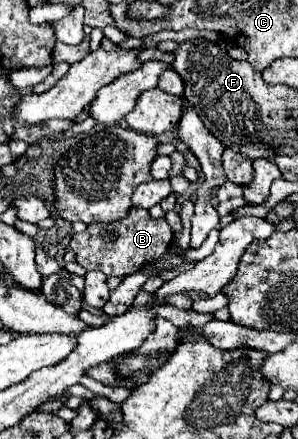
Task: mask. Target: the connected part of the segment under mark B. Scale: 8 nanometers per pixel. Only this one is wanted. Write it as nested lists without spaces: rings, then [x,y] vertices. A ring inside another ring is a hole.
[[[131,207],[127,215],[119,221],[113,223],[91,223],[83,233],[73,233],[71,237],[71,249],[77,255],[77,263],[85,269],[99,269],[107,277],[117,275],[117,277],[127,277],[135,271],[139,271],[143,265],[149,261],[159,259],[163,255],[166,243],[171,246],[174,241],[174,232],[165,218],[155,219],[149,215],[147,209]],[[105,229],[113,229],[119,237],[115,241],[103,241],[101,233]]]

